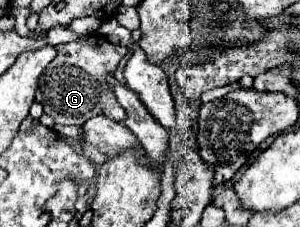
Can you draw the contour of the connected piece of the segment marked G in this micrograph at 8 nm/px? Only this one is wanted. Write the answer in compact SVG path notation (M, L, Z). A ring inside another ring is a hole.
M91 33L83 39L57 45L55 59L45 67L39 77L39 87L35 101L43 105L43 111L61 125L81 127L87 119L95 115L105 115L113 121L123 121L125 111L115 99L111 87L107 87L105 77L117 71L119 61L127 55L127 47L109 43L103 35Z

